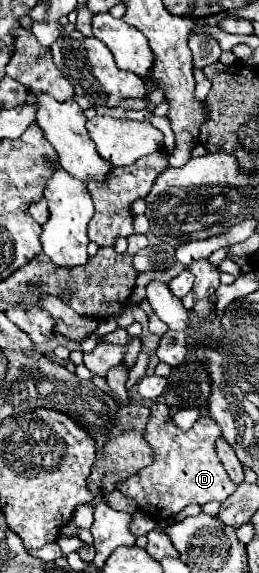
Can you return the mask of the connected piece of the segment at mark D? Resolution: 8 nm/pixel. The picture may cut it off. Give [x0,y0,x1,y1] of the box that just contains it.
[115,402,235,520]

